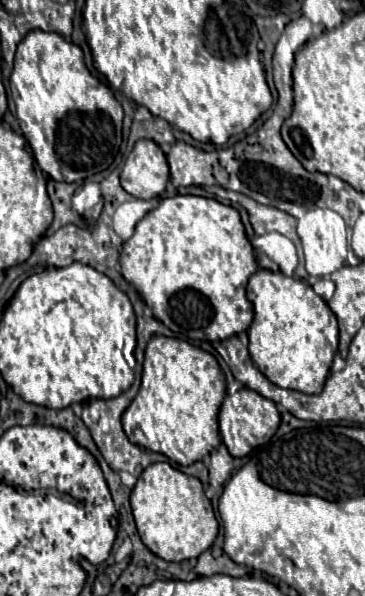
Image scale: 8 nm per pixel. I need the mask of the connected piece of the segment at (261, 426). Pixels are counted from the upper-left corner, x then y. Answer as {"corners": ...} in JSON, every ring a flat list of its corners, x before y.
{"corners":[[247,387,239,389,233,395,227,395,219,411,219,433,233,457,245,457,255,447,265,445,275,435,279,423,281,423,281,417,275,403]]}

